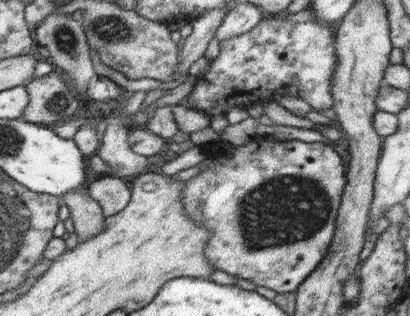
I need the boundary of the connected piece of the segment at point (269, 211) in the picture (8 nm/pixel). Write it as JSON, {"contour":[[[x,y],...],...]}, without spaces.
{"contour":[[[256,136],[255,141],[241,147],[215,143],[203,146],[203,149],[206,157],[210,157],[210,163],[206,169],[186,180],[180,202],[188,219],[194,219],[210,231],[206,249],[208,263],[212,263],[214,269],[218,267],[224,273],[236,275],[236,278],[256,281],[256,284],[264,285],[275,293],[294,292],[320,264],[332,241],[336,227],[334,219],[344,187],[340,155],[328,144],[262,136]]]}

